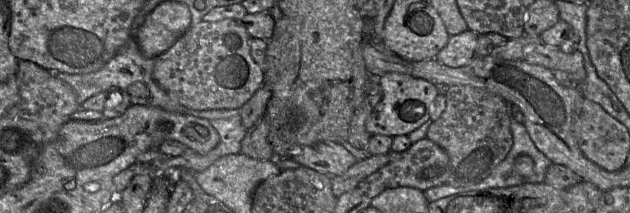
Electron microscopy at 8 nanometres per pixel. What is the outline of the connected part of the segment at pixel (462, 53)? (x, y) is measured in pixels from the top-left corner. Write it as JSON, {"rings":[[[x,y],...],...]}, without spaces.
{"rings":[[[469,29],[458,35],[452,35],[435,59],[440,64],[451,68],[465,66],[476,56],[477,42],[478,34]]]}

